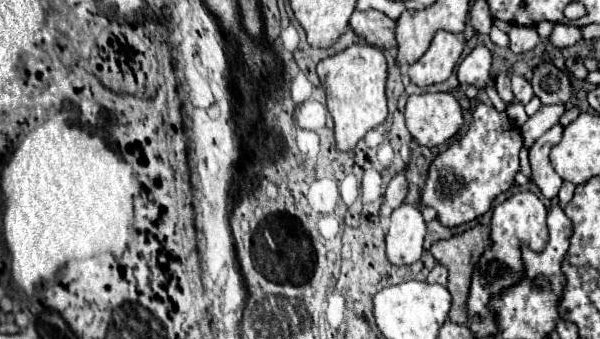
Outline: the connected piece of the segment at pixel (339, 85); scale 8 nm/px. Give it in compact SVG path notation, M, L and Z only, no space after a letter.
M356 43L332 57L318 63L318 77L328 97L328 111L334 119L336 149L350 151L366 135L366 131L384 123L386 109L386 59L380 49L372 45Z

